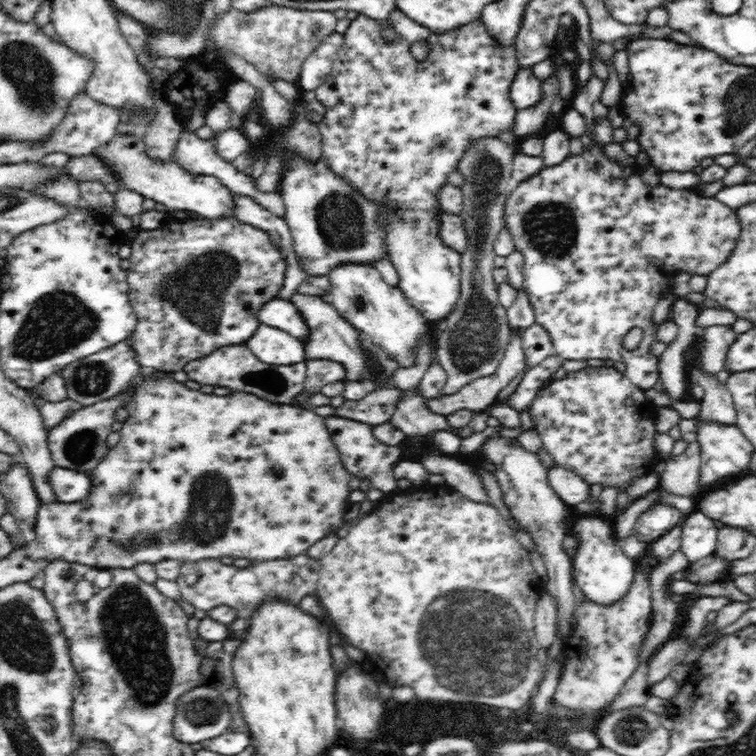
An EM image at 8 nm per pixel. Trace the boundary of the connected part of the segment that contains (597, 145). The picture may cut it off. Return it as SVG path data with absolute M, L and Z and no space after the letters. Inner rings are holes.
M608 117L598 119L593 130L596 136L592 141L594 146L590 151L578 149L578 154L568 154L564 162L560 162L556 166L545 166L538 174L534 174L528 180L520 182L505 200L503 220L504 227L510 231L510 235L514 239L514 246L524 255L523 289L526 291L528 299L530 299L532 308L534 308L534 320L542 325L550 335L555 353L564 360L608 359L625 363L626 371L623 374L634 384L634 387L646 391L654 389L654 385L659 381L659 358L651 352L651 345L657 331L657 325L653 321L652 315L658 300L660 300L660 264L666 270L676 268L679 272L687 272L690 275L701 274L707 276L710 272L714 272L723 262L726 262L726 259L732 254L741 233L741 226L734 208L722 204L715 197L702 197L698 194L696 188L672 190L658 184L655 190L651 190L650 186L643 183L643 180L642 182L630 182L632 176L641 176L641 174L634 172L636 163L618 165L618 163L614 163L608 157L605 157L602 152L602 147L613 142L613 129L614 127L612 127ZM632 328L642 328L644 342L641 342L635 350L626 350L623 348L623 338Z

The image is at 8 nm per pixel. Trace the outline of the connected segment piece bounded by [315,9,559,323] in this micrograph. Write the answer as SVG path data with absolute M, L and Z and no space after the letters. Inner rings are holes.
M394 10L386 20L378 22L373 18L368 18L364 15L358 15L349 25L347 31L343 34L343 45L340 52L333 59L332 70L326 77L326 80L315 88L315 99L326 108L324 118L317 125L321 134L322 140L322 157L323 161L328 165L328 168L335 172L340 178L347 180L355 190L363 194L368 200L373 202L383 202L385 206L389 206L393 210L393 214L384 215L381 218L381 224L385 228L385 251L389 257L390 262L394 265L399 276L398 287L403 291L405 297L410 301L410 304L415 307L420 314L424 315L431 323L436 323L445 319L454 309L458 297L460 296L460 276L461 276L461 258L460 253L453 248L442 243L442 237L438 235L440 230L440 219L438 214L442 214L442 210L438 207L438 192L442 186L448 184L448 174L456 170L458 160L462 160L466 148L477 139L484 139L487 137L499 138L502 132L506 130L513 131L518 141L528 139L532 136L541 134L548 116L550 116L551 104L555 99L555 94L559 92L559 82L557 81L557 71L542 82L542 100L536 106L530 106L526 110L517 110L510 99L510 86L518 74L519 64L516 58L515 47L502 47L486 29L486 25L481 19L474 19L464 26L459 26L454 30L449 30L443 33L434 33L428 31L424 25L414 22L408 18L400 10ZM386 26L394 27L396 29L396 38L392 42L386 42L381 35L381 30ZM416 42L428 43L428 55L426 60L418 61L410 51L412 44Z

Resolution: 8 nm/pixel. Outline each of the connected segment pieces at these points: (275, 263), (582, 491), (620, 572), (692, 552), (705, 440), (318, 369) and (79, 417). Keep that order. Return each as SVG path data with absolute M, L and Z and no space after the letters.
M236 217L226 218L190 218L181 222L169 220L165 225L162 225L153 230L139 230L135 239L131 244L131 256L129 258L131 266L126 270L128 277L128 298L134 312L136 313L136 326L131 332L131 337L128 339L130 347L136 353L136 362L144 370L164 371L164 373L180 372L186 364L194 360L199 360L216 353L216 350L226 346L236 344L245 344L252 338L252 334L256 332L260 321L256 312L260 310L260 304L272 300L278 296L279 290L284 286L284 278L286 278L286 257L280 253L280 249L272 243L272 237L264 230L254 227L250 224L240 222Z
M559 465L546 469L550 487L558 493L567 506L576 508L582 502L592 501L591 486L584 482L580 476Z
M587 514L572 523L571 534L579 542L571 558L574 583L581 588L587 600L602 605L618 602L630 588L638 568L637 563L624 553L614 539L612 522Z
M696 510L696 514L684 517L681 536L681 550L688 558L690 564L710 556L715 552L718 528L714 520Z
M700 422L697 426L697 441L701 448L700 479L698 488L716 487L714 480L732 480L748 474L748 465L755 448L735 425L718 422Z
M328 359L306 360L306 371L303 392L308 398L313 394L318 394L320 389L327 384L347 381L346 368L338 361Z
M122 390L102 403L98 402L90 407L82 407L47 432L47 445L56 467L90 474L92 469L99 465L100 460L110 450L106 447L106 438L112 432L112 424L116 422L116 410L124 406L126 393Z

